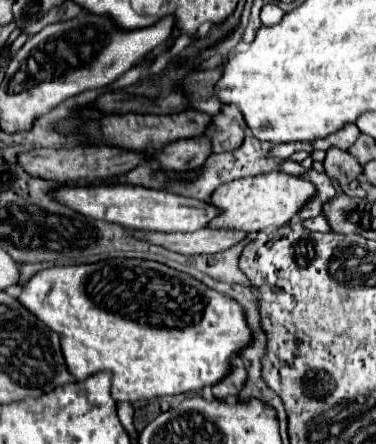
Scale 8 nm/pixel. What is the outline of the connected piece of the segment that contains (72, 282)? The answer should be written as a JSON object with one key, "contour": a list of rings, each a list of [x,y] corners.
{"contour":[[[108,258],[94,264],[44,268],[22,286],[18,302],[60,336],[68,372],[76,380],[94,372],[110,372],[116,402],[182,392],[198,394],[204,386],[216,384],[230,370],[230,356],[252,340],[244,310],[236,300],[214,292],[190,274],[140,258]]]}

